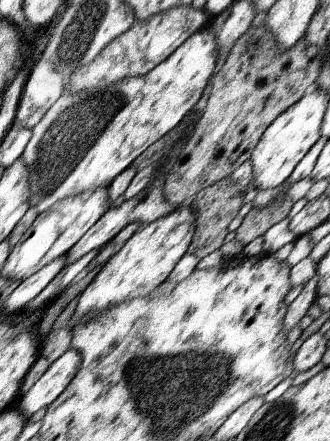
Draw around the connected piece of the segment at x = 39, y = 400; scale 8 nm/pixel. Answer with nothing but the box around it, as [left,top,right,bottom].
[16,347,82,419]

